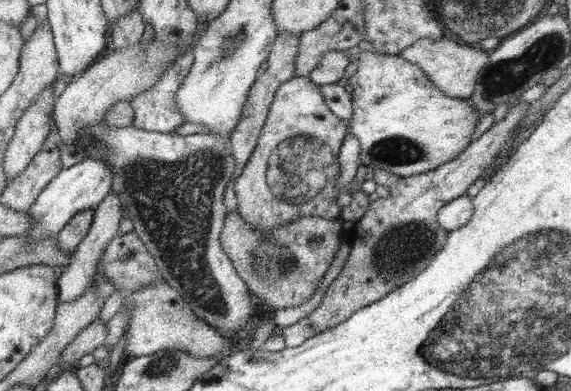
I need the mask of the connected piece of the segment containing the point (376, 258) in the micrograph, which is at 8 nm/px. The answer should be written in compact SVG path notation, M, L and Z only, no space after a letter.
M527 103L511 104L501 120L494 122L477 139L470 141L455 158L432 170L401 177L385 169L371 169L373 181L388 187L389 195L371 201L367 211L353 222L351 229L354 236L347 241L349 251L340 272L327 287L316 309L297 323L282 329L284 347L299 347L309 337L346 321L349 315L378 301L429 265L433 256L445 244L448 234L437 223L437 210L451 199L465 195L469 185L481 177L481 172L495 160L505 140L521 124L527 106Z

